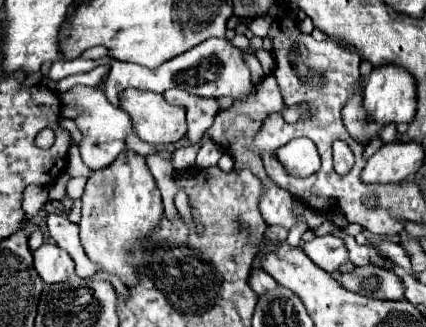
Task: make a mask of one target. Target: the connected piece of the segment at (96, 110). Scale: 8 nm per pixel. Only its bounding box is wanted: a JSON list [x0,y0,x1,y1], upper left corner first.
[60,86,134,170]

